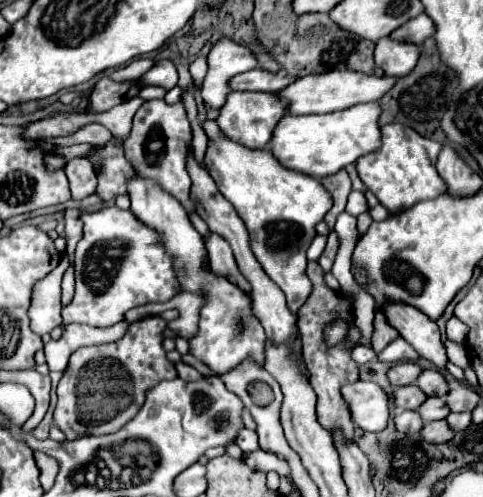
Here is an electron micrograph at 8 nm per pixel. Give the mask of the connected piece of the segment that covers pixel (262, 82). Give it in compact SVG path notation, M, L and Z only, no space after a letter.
M252 69L246 73L238 73L234 75L228 85L232 91L278 91L282 87L286 87L286 83L294 81L294 77L278 77L274 73L262 71L262 69Z

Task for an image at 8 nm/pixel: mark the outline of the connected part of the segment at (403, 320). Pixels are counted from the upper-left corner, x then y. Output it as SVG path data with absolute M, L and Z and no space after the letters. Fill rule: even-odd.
M388 303L384 307L384 315L388 317L388 323L400 333L402 339L406 339L414 347L420 357L428 359L438 371L446 369L448 355L440 339L436 321L414 307L406 307L404 303Z

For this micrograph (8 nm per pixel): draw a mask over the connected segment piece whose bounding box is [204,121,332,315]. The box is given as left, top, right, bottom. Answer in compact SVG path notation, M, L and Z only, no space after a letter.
M208 121L204 131L212 141L206 151L208 173L216 181L218 191L234 205L238 217L244 221L254 257L266 275L284 291L288 307L296 315L312 291L310 279L304 273L308 263L306 249L316 237L314 227L332 207L332 195L314 177L282 169L266 149L246 151L246 147L238 147L238 143L218 139L214 121Z

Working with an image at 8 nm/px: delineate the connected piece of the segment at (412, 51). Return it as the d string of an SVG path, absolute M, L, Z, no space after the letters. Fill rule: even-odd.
M388 37L376 41L374 63L384 71L386 77L402 77L410 73L418 61L420 47L412 43L398 43Z

